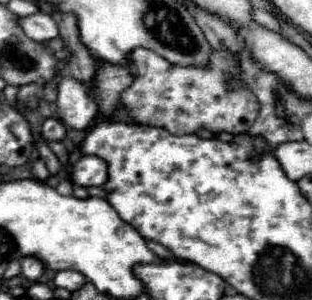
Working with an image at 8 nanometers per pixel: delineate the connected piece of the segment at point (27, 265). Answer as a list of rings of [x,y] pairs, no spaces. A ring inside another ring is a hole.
[[[20,258],[22,262],[22,274],[28,278],[28,280],[38,280],[42,270],[44,270],[44,264],[38,260],[38,258]]]

